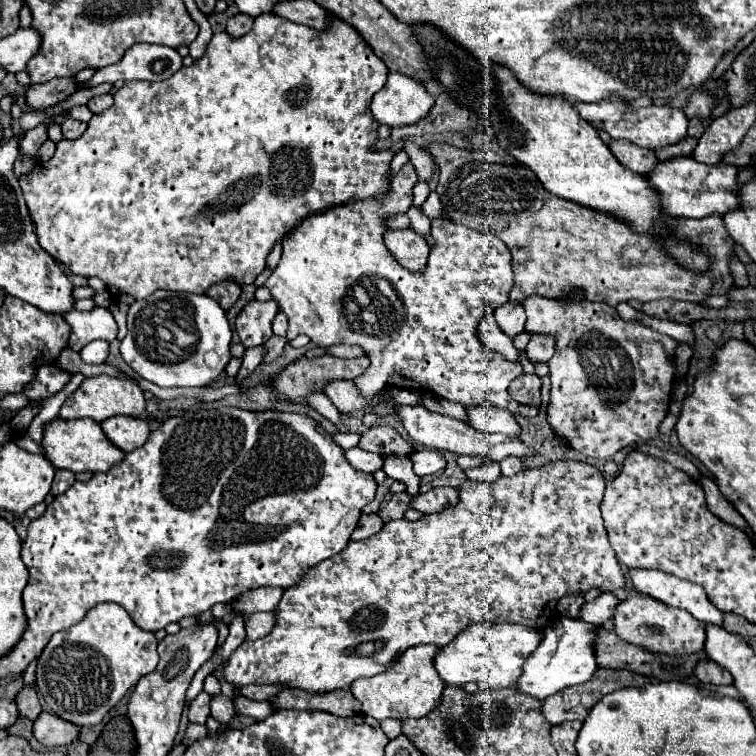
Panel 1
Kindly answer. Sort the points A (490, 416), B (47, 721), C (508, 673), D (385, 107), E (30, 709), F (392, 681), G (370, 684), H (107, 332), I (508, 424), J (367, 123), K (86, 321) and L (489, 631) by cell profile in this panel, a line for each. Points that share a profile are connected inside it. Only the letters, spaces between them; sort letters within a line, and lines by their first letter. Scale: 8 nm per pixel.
A I
B
C L
D
E
F G
H K
J

